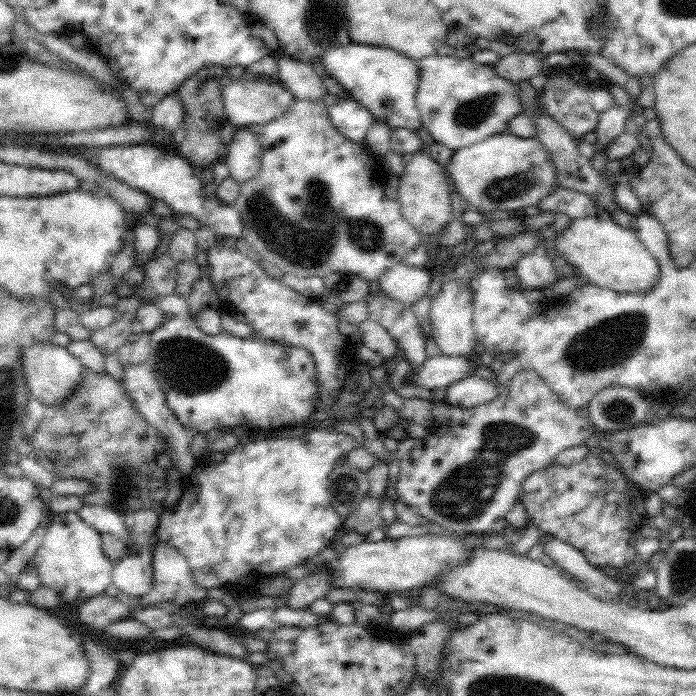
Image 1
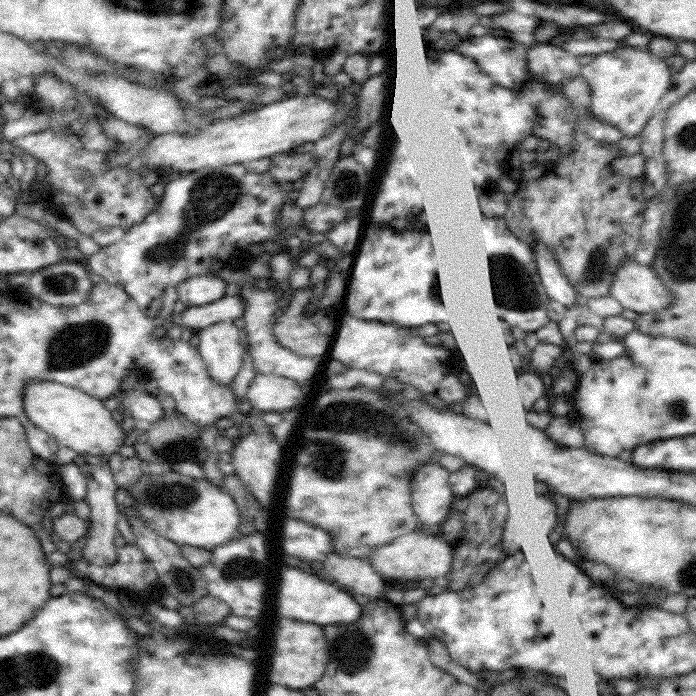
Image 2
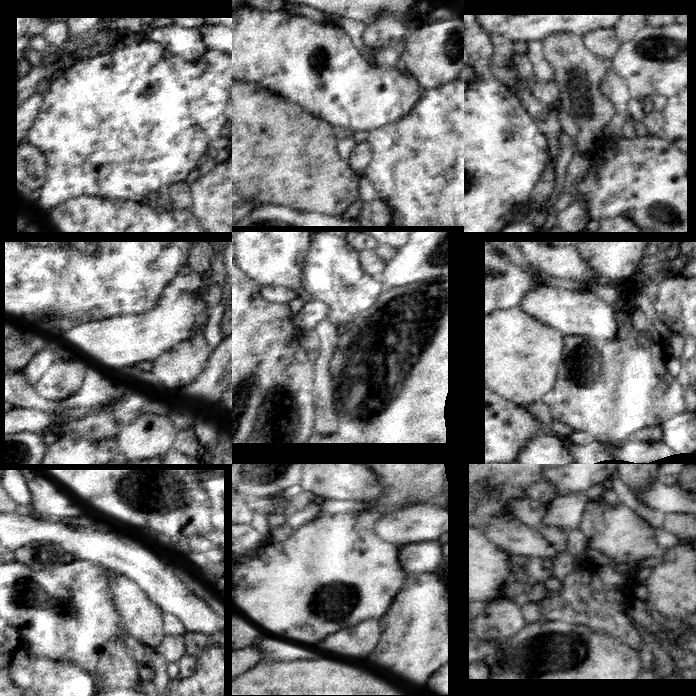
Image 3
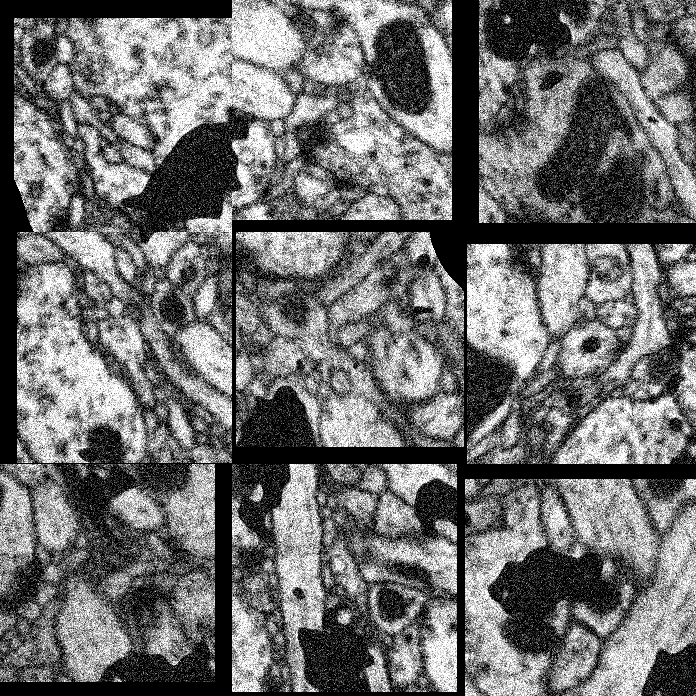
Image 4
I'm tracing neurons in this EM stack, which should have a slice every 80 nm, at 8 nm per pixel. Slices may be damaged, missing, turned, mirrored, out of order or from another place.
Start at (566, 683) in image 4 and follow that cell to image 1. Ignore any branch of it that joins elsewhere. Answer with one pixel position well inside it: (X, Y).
(3, 179)

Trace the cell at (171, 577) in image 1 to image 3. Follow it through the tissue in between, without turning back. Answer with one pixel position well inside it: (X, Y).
(188, 44)

